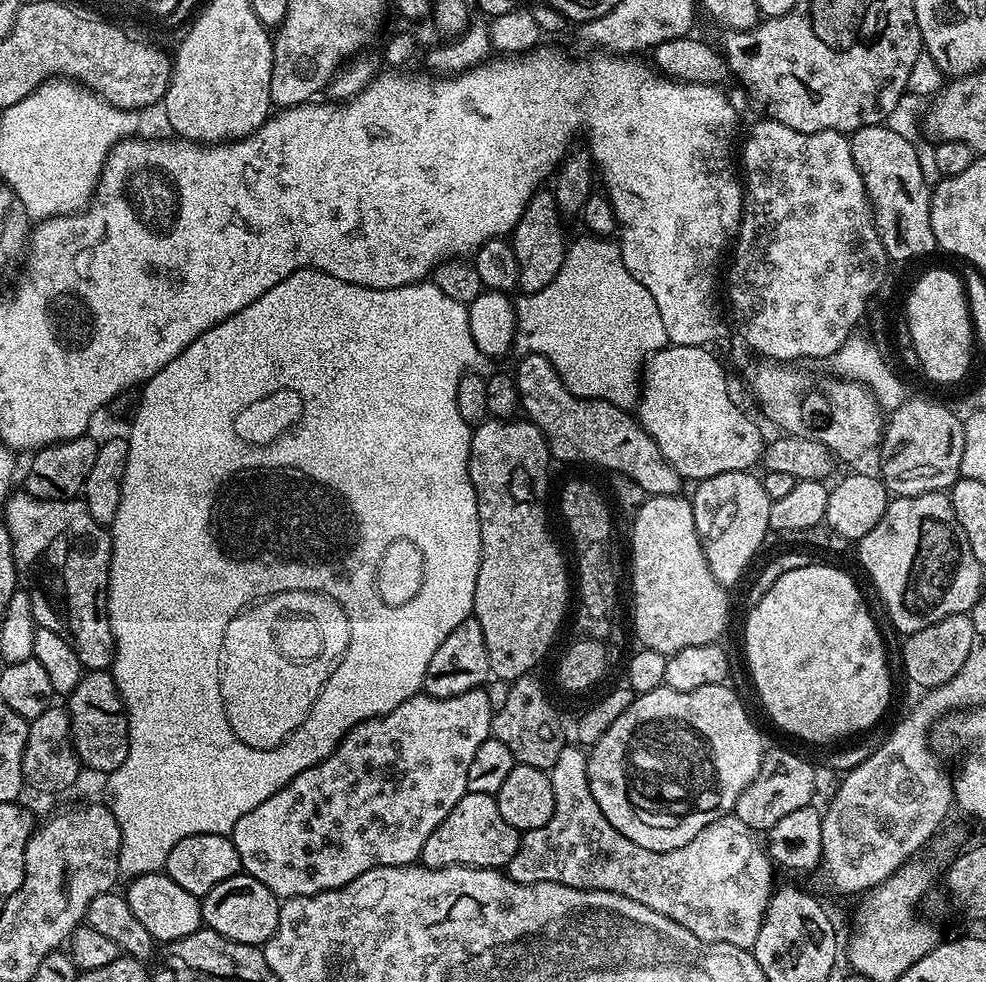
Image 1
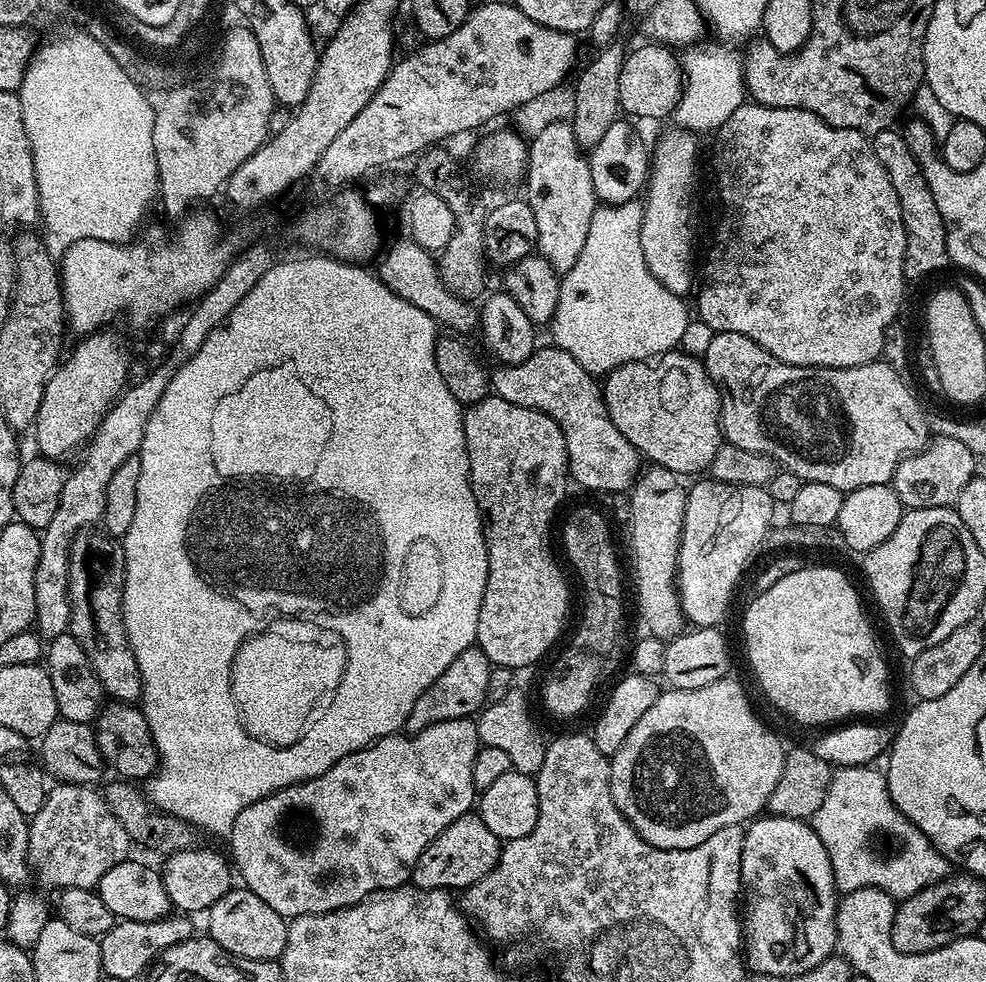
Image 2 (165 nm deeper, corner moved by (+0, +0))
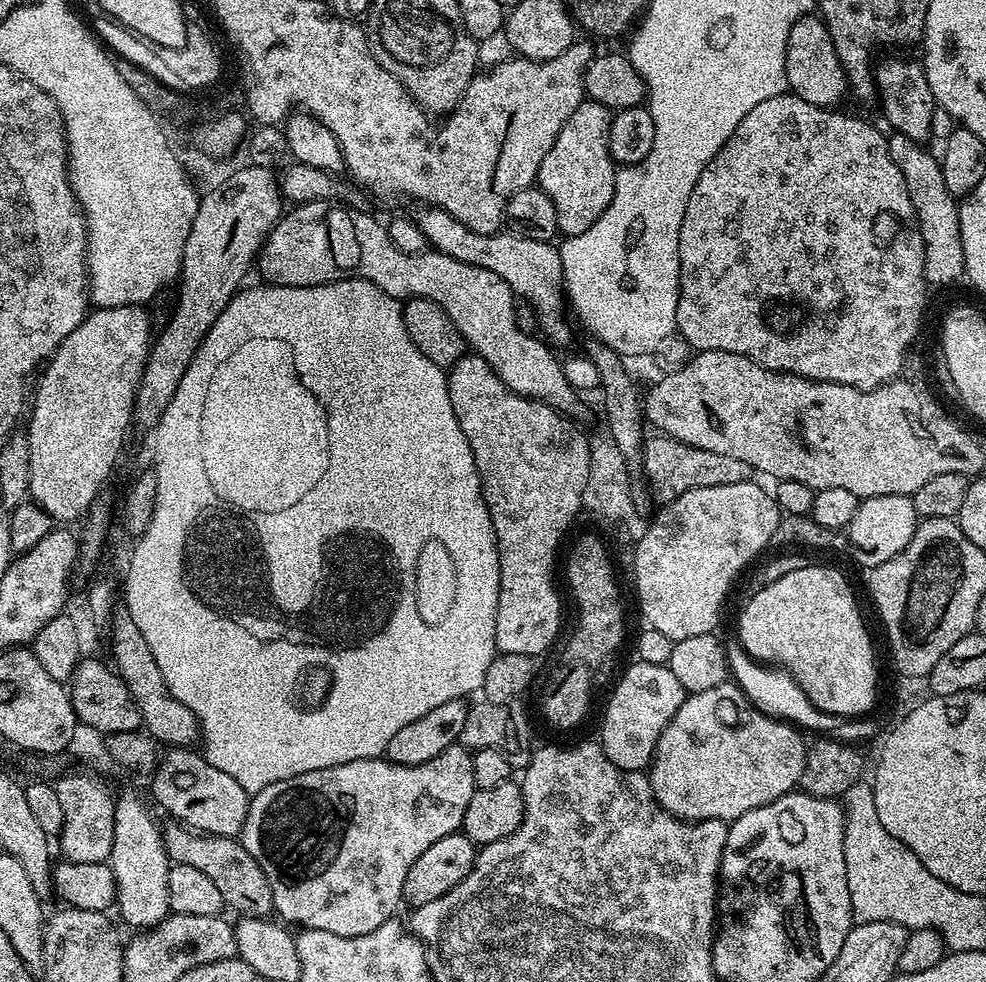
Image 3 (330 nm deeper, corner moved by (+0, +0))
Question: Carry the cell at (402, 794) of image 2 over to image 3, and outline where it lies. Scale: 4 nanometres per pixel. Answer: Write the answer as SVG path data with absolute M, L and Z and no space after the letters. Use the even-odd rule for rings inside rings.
M459 742L442 750L442 754L438 754L438 758L430 758L430 762L418 766L402 766L390 762L386 758L355 760L346 762L342 766L330 766L326 770L310 770L306 774L298 774L294 778L279 780L266 786L266 790L255 793L248 801L246 822L238 839L241 844L246 846L246 850L250 850L250 854L256 859L258 866L262 866L262 870L270 882L275 915L281 921L287 922L289 925L300 924L296 926L301 929L313 928L314 930L326 930L330 934L361 936L370 934L370 930L378 930L378 926L382 926L382 922L393 919L397 915L396 907L401 907L406 886L406 873L410 870L410 866L414 866L414 862L418 862L418 857L427 848L434 846L434 842L438 842L438 838L446 838L446 834L461 831L466 806L470 806L470 798L476 793L476 790L472 752Z

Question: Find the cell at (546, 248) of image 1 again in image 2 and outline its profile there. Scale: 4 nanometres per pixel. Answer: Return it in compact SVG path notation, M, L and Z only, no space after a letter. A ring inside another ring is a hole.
M567 119L548 124L528 144L528 167L523 181L526 199L538 221L536 252L550 262L557 274L569 272L586 246L590 218L594 218L598 201L585 149L581 148Z

